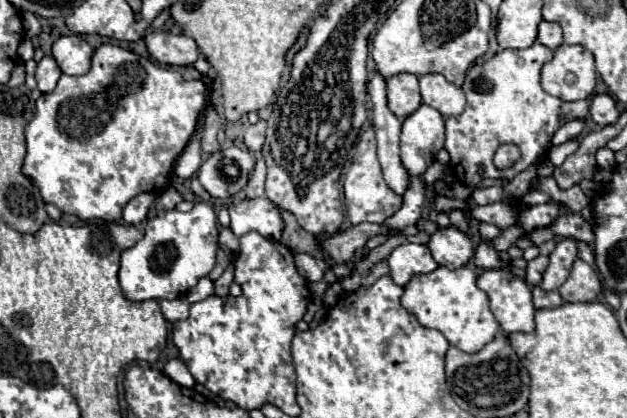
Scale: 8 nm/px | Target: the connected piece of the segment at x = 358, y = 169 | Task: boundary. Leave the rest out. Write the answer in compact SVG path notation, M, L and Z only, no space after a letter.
M367 129L367 131L361 133L361 139L357 143L357 149L355 149L355 155L353 155L353 161L351 161L351 167L345 173L343 191L347 217L353 225L363 223L363 221L383 223L385 217L391 217L401 207L403 199L397 197L381 177L381 165L377 161L377 153L375 153L375 133L373 133L373 129Z

